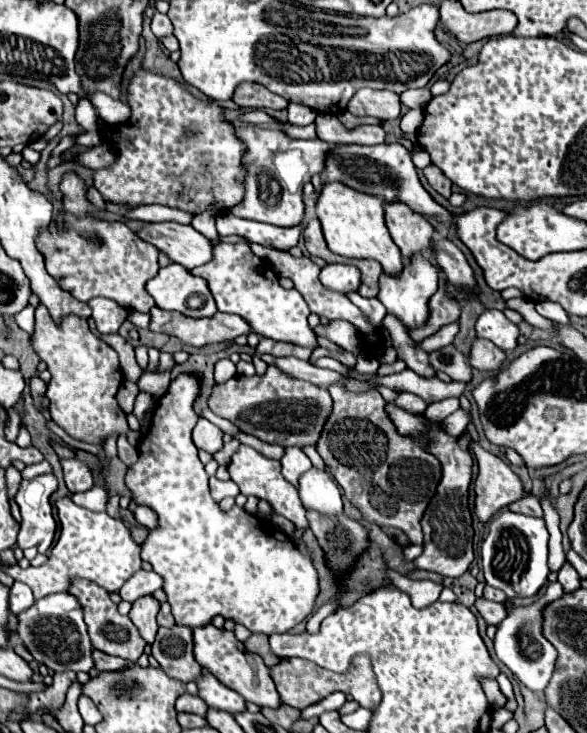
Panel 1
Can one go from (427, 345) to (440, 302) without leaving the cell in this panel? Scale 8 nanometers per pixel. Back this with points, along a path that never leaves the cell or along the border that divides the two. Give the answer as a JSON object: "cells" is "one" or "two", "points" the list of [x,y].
{"cells":"two","points":[[418,343],[429,339],[433,334],[441,331],[441,328],[453,322],[458,322]]}

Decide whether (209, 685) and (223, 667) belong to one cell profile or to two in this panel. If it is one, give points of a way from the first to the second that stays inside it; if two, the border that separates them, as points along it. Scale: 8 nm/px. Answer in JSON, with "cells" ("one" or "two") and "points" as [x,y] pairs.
{"cells":"two","points":[[209,673],[214,674],[231,690],[241,694],[246,702]]}

